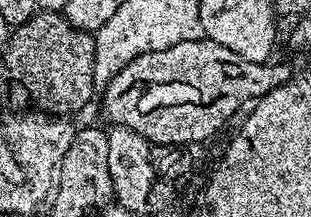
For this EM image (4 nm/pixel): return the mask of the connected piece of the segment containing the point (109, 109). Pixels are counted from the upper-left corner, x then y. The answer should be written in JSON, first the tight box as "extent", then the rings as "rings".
{"extent":[102,39,276,147],"rings":[[[207,39],[180,42],[165,50],[150,51],[138,55],[132,62],[122,67],[102,90],[104,113],[112,120],[113,126],[129,129],[142,135],[152,145],[182,145],[193,147],[199,141],[208,141],[236,112],[243,101],[255,102],[265,97],[271,89],[276,89],[276,77],[272,77],[272,63],[261,63],[242,59],[234,55],[230,47]]]}

